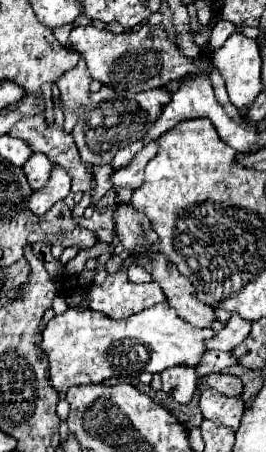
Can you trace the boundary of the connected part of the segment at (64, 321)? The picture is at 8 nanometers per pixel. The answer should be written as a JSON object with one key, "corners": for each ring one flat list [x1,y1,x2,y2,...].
{"corners":[[168,301,158,303,142,313,134,313,126,321,114,321,110,317,102,317,102,313,94,313,92,309,78,311,70,307,66,313,56,315,48,321,42,333,42,349,50,359,50,381,58,393,66,393,74,385,90,385,102,383,110,377,134,379,140,373,162,373,168,367,186,365,198,367,202,355,208,351,206,341,216,335,212,329,198,329,184,321,176,311,166,315,166,325,160,325,156,319,156,311,160,307,170,307]]}

